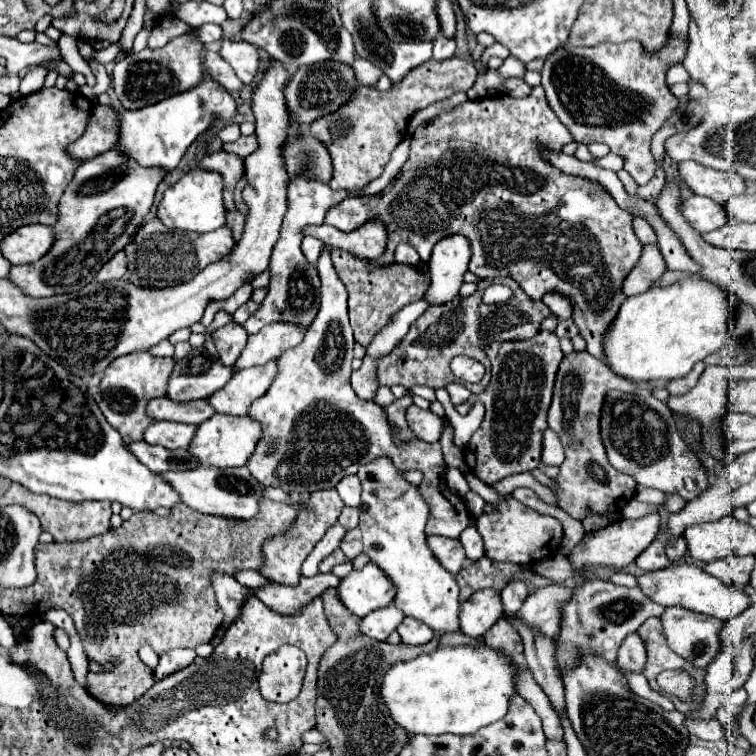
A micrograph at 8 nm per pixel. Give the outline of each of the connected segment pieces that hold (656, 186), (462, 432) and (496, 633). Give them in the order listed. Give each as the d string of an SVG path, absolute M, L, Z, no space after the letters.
M658 162L658 170L656 170L656 174L652 176L652 180L646 184L646 186L638 186L638 198L644 198L644 200L648 200L648 202L654 202L656 198L658 198L658 194L662 192L662 188L664 188L664 184L666 184L666 174L664 174L664 170L662 170L662 162Z
M436 388L436 396L445 409L445 417L454 428L454 443L459 448L465 448L472 434L480 427L484 418L485 408L481 402L476 402L467 415L461 416L450 401L446 388Z
M500 618L486 634L484 634L484 642L490 648L500 648L504 650L508 656L512 658L520 658L524 652L524 644L520 634L516 632L516 628L512 626L512 622L508 618Z

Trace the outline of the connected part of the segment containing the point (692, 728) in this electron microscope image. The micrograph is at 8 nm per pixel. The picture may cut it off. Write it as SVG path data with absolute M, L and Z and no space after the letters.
M716 718L710 720L686 720L686 728L690 732L690 736L696 736L700 740L720 740L724 736L724 730L720 726L720 722Z

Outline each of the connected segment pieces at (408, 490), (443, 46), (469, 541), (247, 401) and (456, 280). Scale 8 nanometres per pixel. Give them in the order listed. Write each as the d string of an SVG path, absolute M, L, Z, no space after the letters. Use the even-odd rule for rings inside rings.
M388 456L374 458L360 466L358 478L362 482L362 506L360 506L360 530L364 554L370 556L396 584L394 604L404 610L406 616L414 616L428 624L436 632L452 632L458 628L458 584L440 562L436 562L432 550L428 550L424 526L428 522L428 504L424 502L420 488L404 478L402 470L392 466Z
M438 36L438 38L434 40L434 54L432 54L432 58L436 58L436 60L446 60L446 58L454 56L454 50L456 50L454 38Z
M472 520L472 526L468 526L468 530L464 530L460 534L460 542L464 544L464 550L466 550L466 556L470 560L478 560L480 556L484 556L484 542L480 538L480 532L476 530L476 520Z
M276 362L240 370L234 374L234 378L228 382L228 386L224 386L216 394L212 394L208 398L208 402L216 408L216 412L244 416L244 414L248 414L248 406L252 406L252 402L256 398L260 398L268 392L272 378L276 378Z
M450 234L434 246L428 262L430 288L426 292L426 300L430 304L450 302L458 294L464 282L464 272L468 270L470 252L468 238L462 234Z

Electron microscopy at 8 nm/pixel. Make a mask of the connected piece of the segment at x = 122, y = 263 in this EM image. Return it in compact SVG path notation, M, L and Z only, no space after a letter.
M124 250L116 252L98 272L98 280L100 282L108 282L108 280L116 280L116 278L122 278L126 274L126 256L124 256Z

